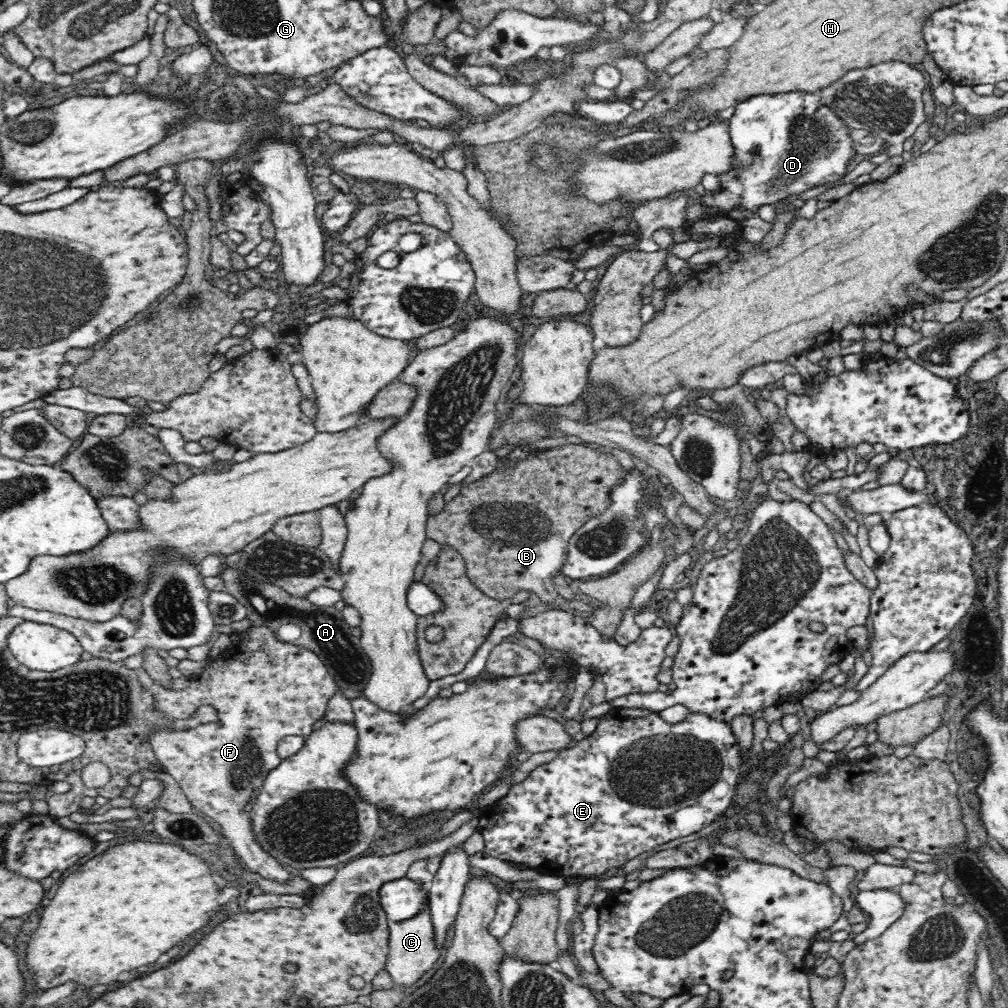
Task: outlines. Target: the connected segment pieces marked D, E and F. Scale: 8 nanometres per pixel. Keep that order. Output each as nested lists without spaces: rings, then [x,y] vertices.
[[[814,92],[759,93],[750,96],[735,106],[729,121],[731,141],[736,149],[735,157],[739,167],[720,175],[722,190],[714,193],[706,191],[701,201],[702,204],[708,204],[708,207],[720,207],[720,211],[724,211],[727,216],[696,222],[692,228],[687,229],[691,234],[717,234],[724,238],[724,234],[735,230],[734,221],[728,217],[733,206],[743,206],[754,212],[763,204],[779,207],[790,195],[800,194],[826,182],[840,180],[846,174],[850,158],[854,158],[852,139],[848,136],[850,128],[842,124],[838,116],[834,115],[834,111],[826,107]]]
[[[611,708],[606,714],[598,717],[598,727],[594,732],[570,748],[561,749],[556,758],[535,768],[522,782],[512,785],[508,794],[496,803],[488,805],[478,812],[478,833],[484,841],[485,851],[494,858],[509,861],[538,872],[538,874],[554,874],[554,876],[594,876],[602,875],[610,868],[624,865],[628,860],[640,856],[642,852],[650,852],[652,848],[666,844],[674,838],[688,836],[712,824],[732,804],[736,784],[746,766],[746,752],[738,744],[731,725],[725,720],[708,716],[703,712],[688,712],[684,720],[677,724],[666,722],[655,710],[636,708]]]
[[[252,625],[249,627],[249,633],[231,635],[231,640],[234,643],[225,653],[213,658],[202,673],[190,678],[191,685],[188,688],[178,692],[158,684],[151,688],[155,710],[162,717],[174,720],[190,718],[198,706],[210,705],[218,712],[218,722],[196,726],[196,732],[192,732],[192,736],[174,736],[174,730],[164,727],[155,729],[149,735],[149,744],[161,770],[180,785],[186,799],[195,809],[218,823],[223,836],[230,841],[235,852],[241,857],[241,862],[249,870],[274,882],[290,881],[297,885],[298,882],[290,878],[290,872],[281,862],[259,845],[252,821],[246,816],[246,806],[252,802],[256,790],[262,788],[268,773],[282,762],[283,758],[277,753],[280,740],[286,736],[308,737],[314,731],[314,723],[323,718],[328,702],[337,690],[337,684],[316,653],[276,640],[268,627]]]

